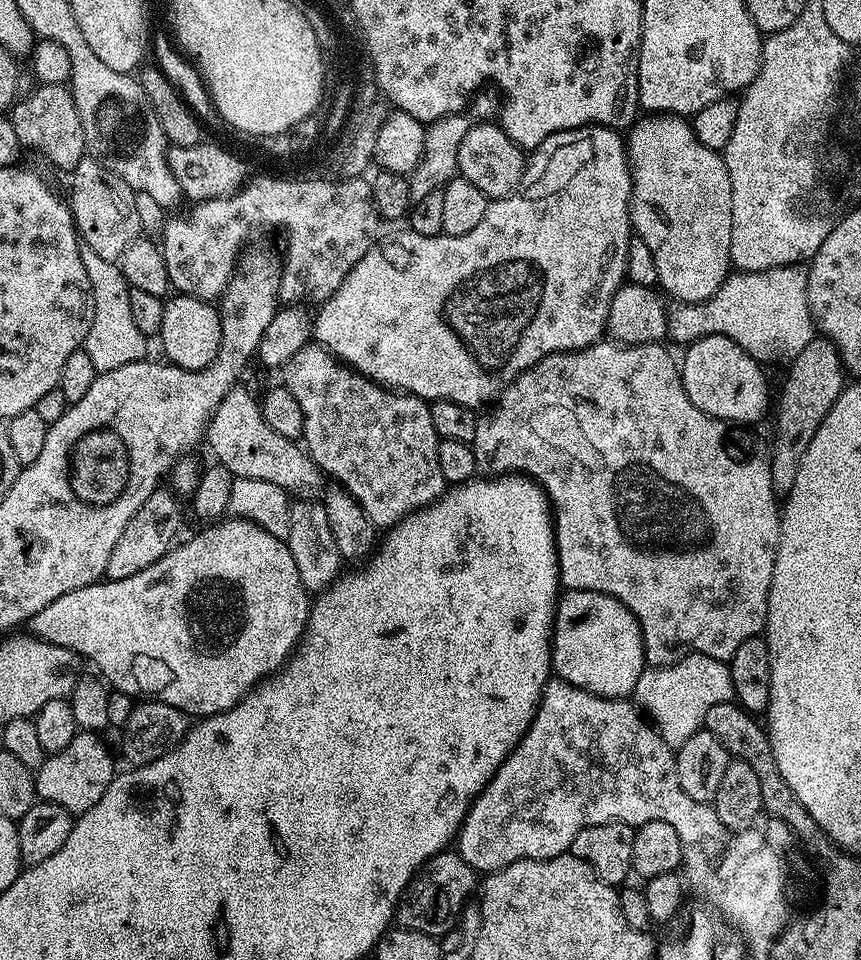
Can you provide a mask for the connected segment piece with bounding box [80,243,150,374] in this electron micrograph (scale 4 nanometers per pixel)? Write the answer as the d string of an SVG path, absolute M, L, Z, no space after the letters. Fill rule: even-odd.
M83 243L80 253L82 266L86 266L86 278L90 278L90 290L94 294L94 322L90 322L90 334L86 334L82 351L90 354L90 362L94 362L94 370L98 374L145 359L149 355L150 340L134 323L134 313L130 311L130 288L119 263L94 254L94 250Z

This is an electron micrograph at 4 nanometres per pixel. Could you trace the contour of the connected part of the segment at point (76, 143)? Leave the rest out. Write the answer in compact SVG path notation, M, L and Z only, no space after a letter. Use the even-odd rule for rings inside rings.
M42 84L33 89L25 100L24 97L17 99L10 109L10 119L17 134L17 142L25 149L28 147L41 152L54 167L61 168L64 174L71 174L78 162L86 156L82 118L78 118L72 89L62 84Z

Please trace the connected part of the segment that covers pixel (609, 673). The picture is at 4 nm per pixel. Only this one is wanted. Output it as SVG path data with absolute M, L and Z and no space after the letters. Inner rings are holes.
M590 590L565 591L556 601L556 622L552 625L552 670L559 679L575 688L604 696L607 700L631 697L638 686L638 678L644 672L644 639L634 613L618 598Z

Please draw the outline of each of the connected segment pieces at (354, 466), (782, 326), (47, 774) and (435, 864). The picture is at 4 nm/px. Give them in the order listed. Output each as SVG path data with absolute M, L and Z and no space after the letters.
M309 342L282 369L283 387L294 394L304 415L303 447L325 477L333 476L335 483L355 498L366 518L377 529L387 530L400 523L412 512L419 512L440 499L446 491L442 469L438 466L438 446L441 438L434 430L431 407L416 396L389 390L383 384L369 380L341 364L315 342Z
M805 263L760 272L733 271L710 299L674 307L668 313L667 337L679 346L687 346L702 337L724 336L766 364L782 357L791 360L816 338L809 308L809 270Z
M80 730L74 738L70 738L65 749L45 755L44 761L34 772L36 795L43 803L57 804L68 812L79 814L90 810L90 806L106 794L106 786L110 786L118 768L112 765L112 756L100 739L95 732Z
M445 850L431 856L412 877L396 905L395 923L412 932L421 932L433 938L441 938L456 924L468 895L478 888L478 873L455 850Z

